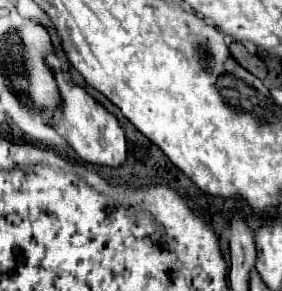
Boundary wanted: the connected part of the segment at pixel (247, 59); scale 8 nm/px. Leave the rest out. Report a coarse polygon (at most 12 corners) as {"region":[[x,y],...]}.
{"region":[[240,43],[230,45],[232,57],[252,75],[264,79],[266,65]]}

